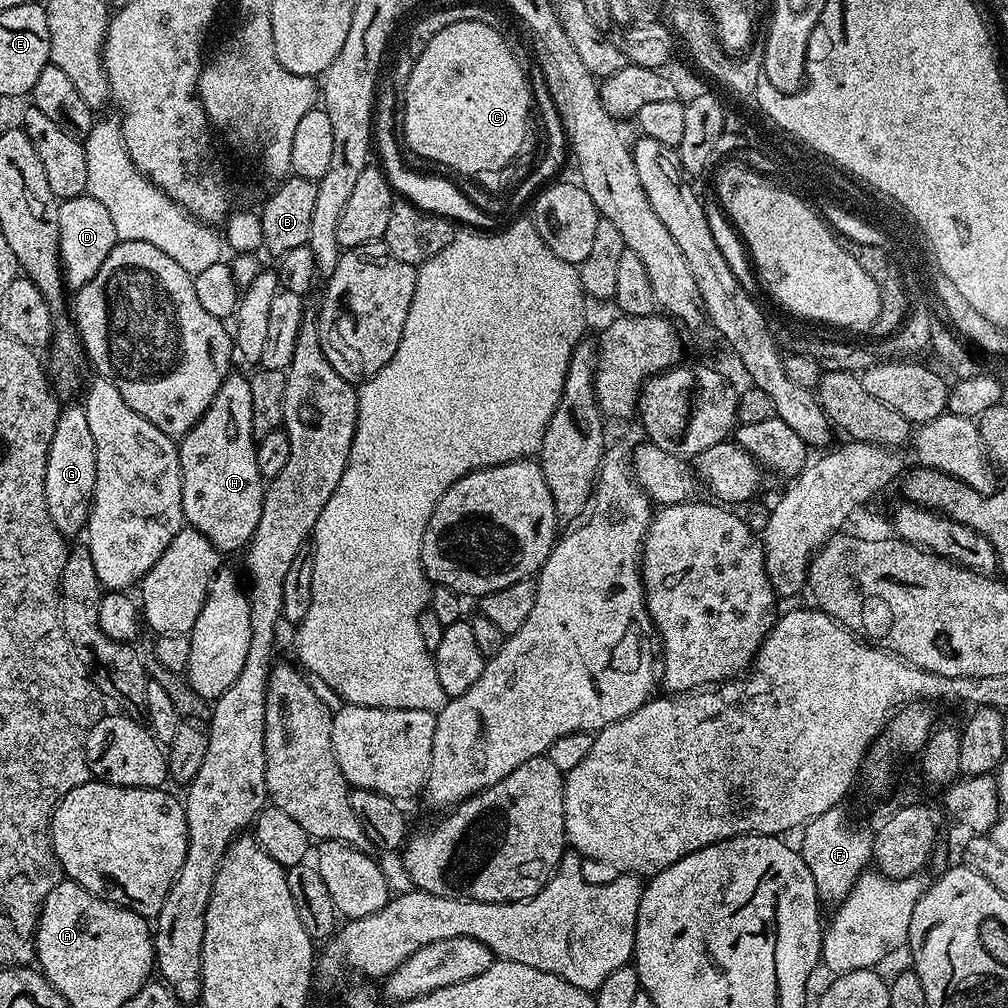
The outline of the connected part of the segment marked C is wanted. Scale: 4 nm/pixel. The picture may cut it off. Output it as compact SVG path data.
M454 22L454 26L446 26L442 34L434 34L426 50L411 61L412 73L404 90L402 86L402 140L406 147L432 160L433 165L445 164L456 172L496 172L506 167L524 144L528 108L530 112L530 80L520 69L512 47L502 32L482 22Z

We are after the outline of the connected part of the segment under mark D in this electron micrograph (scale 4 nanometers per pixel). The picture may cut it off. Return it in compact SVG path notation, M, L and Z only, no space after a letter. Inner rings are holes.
M90 195L75 196L60 201L58 206L58 234L60 235L60 262L64 269L64 282L69 289L79 290L98 274L102 262L118 243L114 221L106 206Z

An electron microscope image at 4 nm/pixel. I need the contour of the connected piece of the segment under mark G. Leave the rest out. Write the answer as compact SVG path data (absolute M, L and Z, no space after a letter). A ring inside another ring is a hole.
M81 405L64 407L57 413L54 436L47 454L46 504L51 521L65 538L72 538L87 527L88 512L92 507L96 485L97 462L94 436Z

